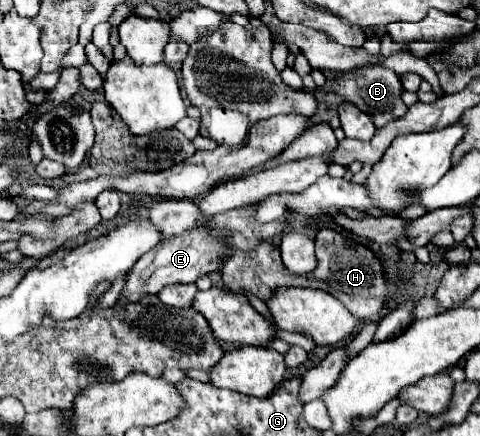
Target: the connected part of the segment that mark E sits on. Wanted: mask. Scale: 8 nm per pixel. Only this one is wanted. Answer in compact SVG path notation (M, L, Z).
M190 231L190 235L164 239L154 251L150 251L150 255L142 257L132 267L118 305L124 307L126 303L136 303L146 295L158 295L166 285L194 283L198 277L204 277L212 271L218 271L218 243L214 243L210 231Z

